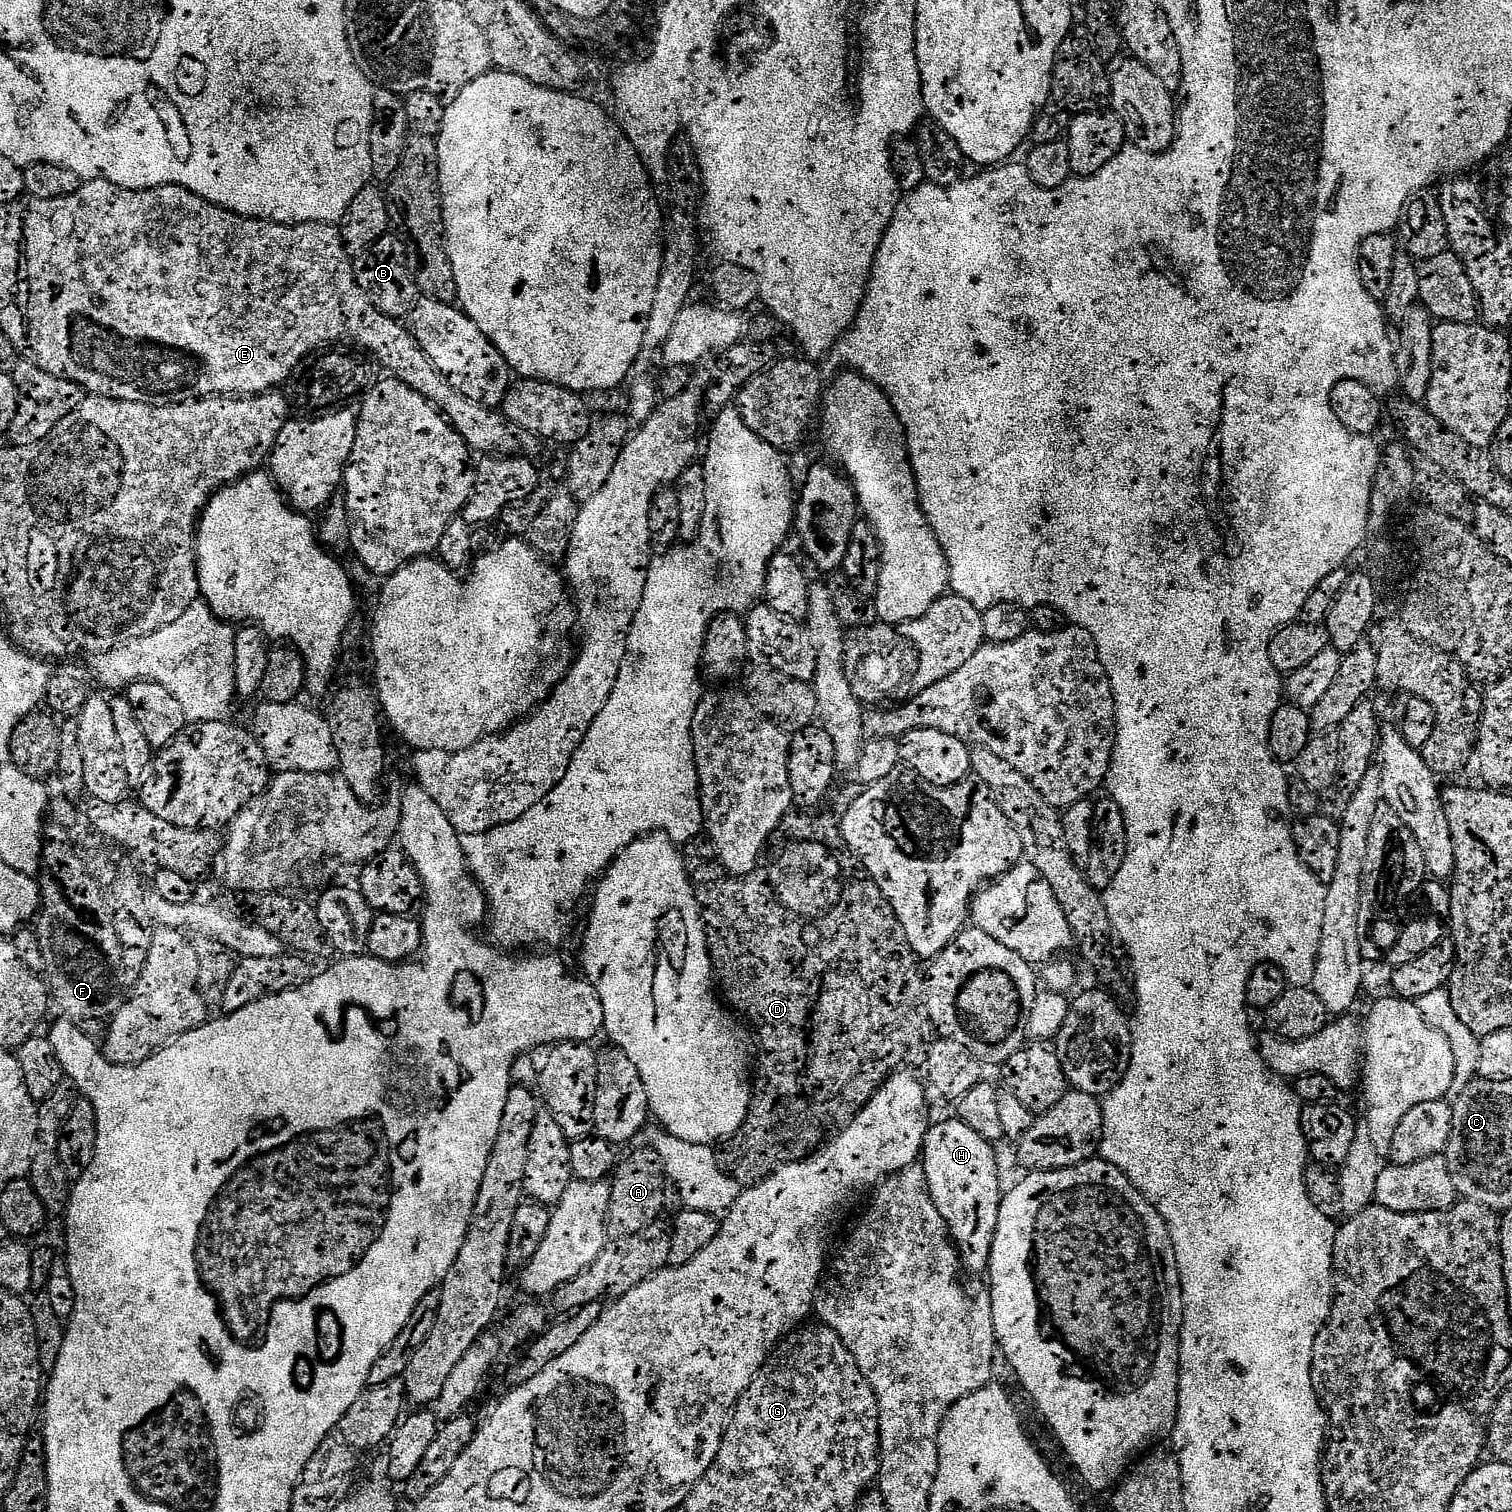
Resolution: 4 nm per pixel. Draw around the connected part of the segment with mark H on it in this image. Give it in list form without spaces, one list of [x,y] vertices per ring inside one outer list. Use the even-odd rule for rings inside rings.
[[[959,1118],[944,1120],[941,1124],[933,1123],[924,1140],[922,1167],[924,1180],[928,1183],[928,1191],[932,1193],[932,1201],[938,1206],[938,1214],[948,1227],[953,1245],[962,1261],[963,1267],[972,1272],[987,1273],[988,1259],[994,1246],[994,1234],[998,1230],[998,1214],[1002,1199],[1000,1188],[1000,1164],[996,1161],[993,1141],[982,1138]]]

